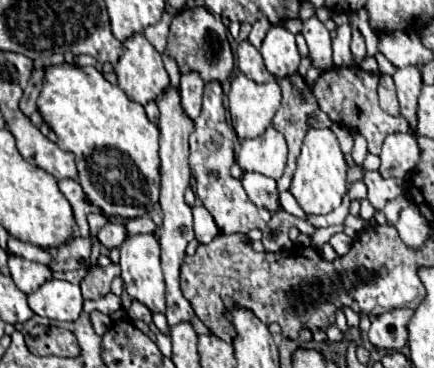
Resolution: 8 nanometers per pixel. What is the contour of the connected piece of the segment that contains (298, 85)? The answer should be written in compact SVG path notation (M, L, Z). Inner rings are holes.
M299 74L283 78L279 86L283 90L283 100L279 112L273 118L273 128L285 136L289 146L289 160L285 174L277 180L277 190L289 190L291 176L295 170L295 160L299 156L301 142L309 130L307 116L317 108L317 100Z

